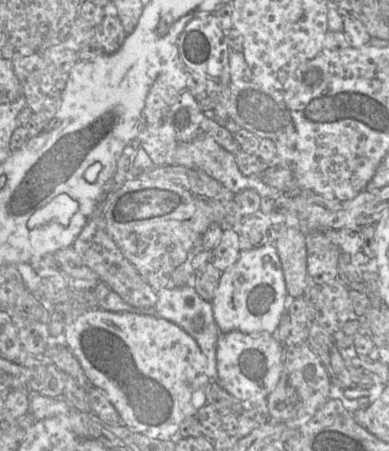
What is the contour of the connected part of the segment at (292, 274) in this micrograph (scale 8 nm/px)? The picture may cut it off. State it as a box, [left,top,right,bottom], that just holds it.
[276,226,307,298]

